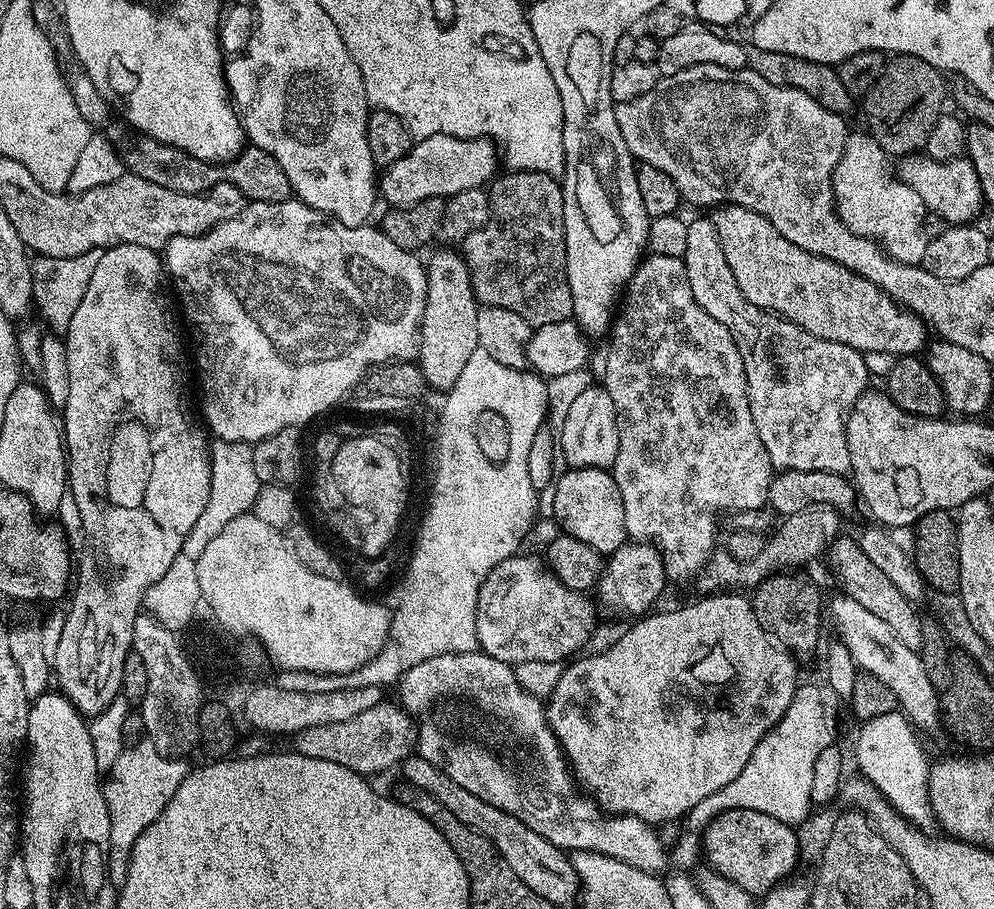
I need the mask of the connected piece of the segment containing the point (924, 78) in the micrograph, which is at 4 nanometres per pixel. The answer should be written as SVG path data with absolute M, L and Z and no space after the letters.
M897 55L885 63L882 78L874 82L868 95L863 97L862 104L867 131L889 157L911 156L925 147L934 124L946 108L944 80L945 73L930 66L930 62L922 62L922 58Z

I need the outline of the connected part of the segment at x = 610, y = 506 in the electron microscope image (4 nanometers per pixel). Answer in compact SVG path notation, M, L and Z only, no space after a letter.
M571 468L557 477L554 488L554 517L561 531L578 538L580 542L594 547L603 556L609 556L627 543L625 511L622 507L622 494L612 474L602 468Z

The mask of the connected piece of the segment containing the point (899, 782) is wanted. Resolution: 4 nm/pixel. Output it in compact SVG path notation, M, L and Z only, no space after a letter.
M899 711L890 714L882 714L882 718L865 720L859 725L860 733L856 736L856 764L860 767L859 775L870 781L882 795L888 799L894 811L899 816L904 817L907 823L915 826L917 829L933 827L934 817L932 807L928 801L928 769L930 759L924 753L924 748L920 745L921 737L917 729L913 728L908 717Z

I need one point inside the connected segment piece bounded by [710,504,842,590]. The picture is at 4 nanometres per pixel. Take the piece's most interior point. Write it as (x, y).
(803, 535)

